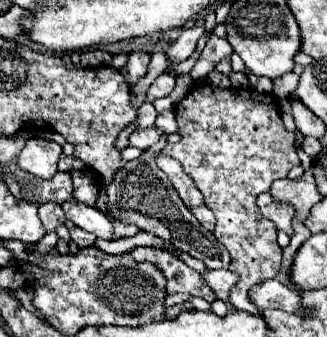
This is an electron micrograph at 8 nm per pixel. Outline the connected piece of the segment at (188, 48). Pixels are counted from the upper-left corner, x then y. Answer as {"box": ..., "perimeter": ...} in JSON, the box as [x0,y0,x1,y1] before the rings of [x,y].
{"box":[166,26,204,72],"perimeter":[[[204,26],[202,28],[186,28],[180,32],[178,40],[166,50],[166,56],[168,56],[168,68],[166,72],[170,72],[176,64],[184,62],[194,50],[196,50],[196,42],[198,38],[204,34]]]}

